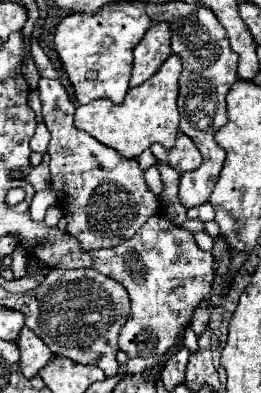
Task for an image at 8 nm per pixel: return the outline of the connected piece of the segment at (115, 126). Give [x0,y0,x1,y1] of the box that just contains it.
[74,56,182,160]

